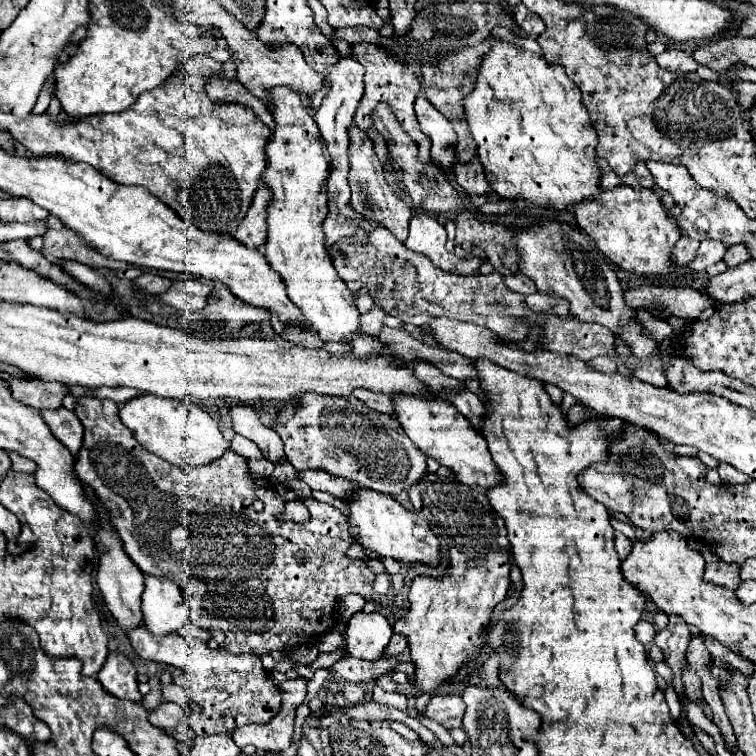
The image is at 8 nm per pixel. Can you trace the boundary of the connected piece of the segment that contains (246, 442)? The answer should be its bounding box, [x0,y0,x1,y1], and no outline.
[232,435,262,459]

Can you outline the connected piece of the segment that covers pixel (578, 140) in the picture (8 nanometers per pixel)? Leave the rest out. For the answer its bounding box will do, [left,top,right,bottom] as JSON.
[464,41,602,215]

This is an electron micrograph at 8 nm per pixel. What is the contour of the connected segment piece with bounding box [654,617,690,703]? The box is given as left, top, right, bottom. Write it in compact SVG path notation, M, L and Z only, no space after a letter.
M670 617L668 627L658 631L658 635L654 637L654 643L662 649L664 661L674 673L672 687L678 693L680 703L684 703L686 695L684 695L684 683L682 683L682 673L680 671L688 667L688 661L686 661L686 649L688 649L688 643L690 643L688 625L682 619Z

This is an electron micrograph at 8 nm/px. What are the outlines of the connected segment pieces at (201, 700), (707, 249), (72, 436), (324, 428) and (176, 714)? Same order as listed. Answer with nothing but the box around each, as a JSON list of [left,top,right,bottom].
[[128,625,280,735],[688,239,726,271],[42,407,84,455],[274,393,426,497],[148,703,186,729]]

